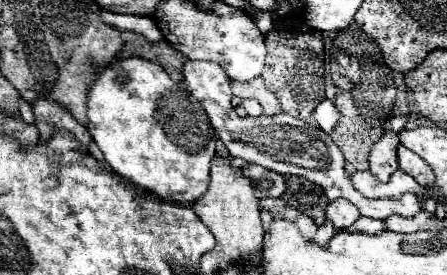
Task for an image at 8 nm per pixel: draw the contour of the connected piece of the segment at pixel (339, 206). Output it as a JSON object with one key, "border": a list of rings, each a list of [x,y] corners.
{"border":[[[336,199],[336,201],[330,201],[330,205],[326,209],[326,215],[332,219],[336,229],[340,229],[340,227],[346,229],[360,217],[360,211],[348,199]]]}

